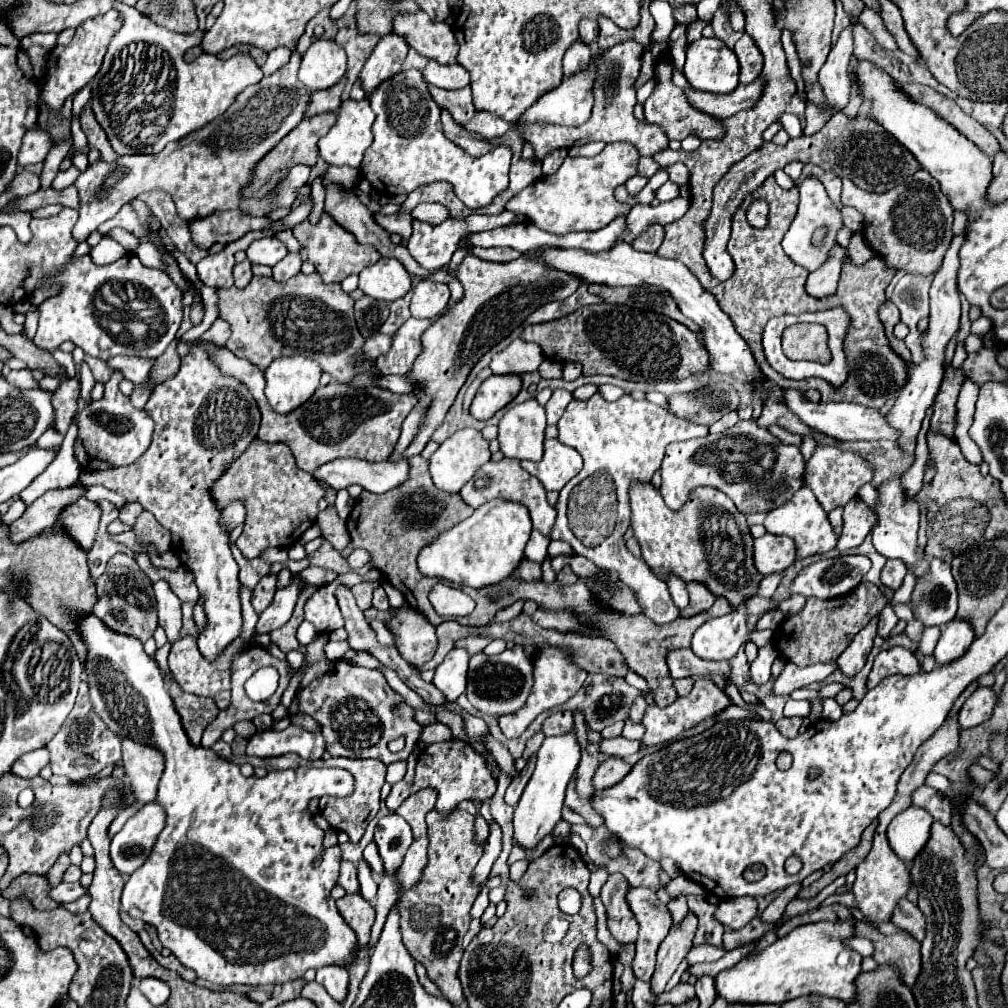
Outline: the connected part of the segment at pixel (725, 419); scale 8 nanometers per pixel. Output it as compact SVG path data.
M729 411L727 415L723 415L717 423L713 423L711 427L709 427L709 431L713 431L713 433L721 433L721 431L727 431L729 427L733 427L735 423L737 423L737 413L735 411Z

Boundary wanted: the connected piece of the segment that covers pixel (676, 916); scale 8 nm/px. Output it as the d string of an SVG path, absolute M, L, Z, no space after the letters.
M681 895L676 899L671 899L667 906L672 914L672 927L675 927L675 925L679 925L679 923L681 923L683 917L685 917L689 910L686 897Z

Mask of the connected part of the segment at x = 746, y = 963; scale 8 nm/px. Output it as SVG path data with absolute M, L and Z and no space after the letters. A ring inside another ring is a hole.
M809 923L779 937L773 945L759 953L743 957L737 965L721 971L715 977L717 995L727 1003L779 1003L791 1001L809 991L823 997L837 997L841 1001L855 1001L853 979L861 973L861 955L841 945L841 939L853 935L851 923Z

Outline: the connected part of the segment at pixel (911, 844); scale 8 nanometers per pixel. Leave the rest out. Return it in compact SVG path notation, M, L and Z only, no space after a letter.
M909 807L891 821L887 829L889 845L897 853L897 857L901 857L905 863L913 863L927 845L931 827L933 817L925 809Z

